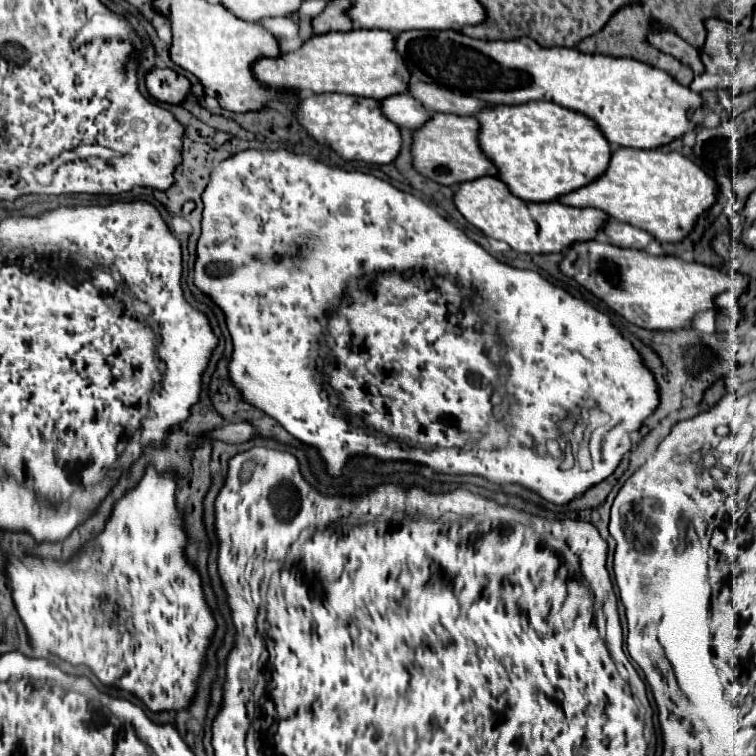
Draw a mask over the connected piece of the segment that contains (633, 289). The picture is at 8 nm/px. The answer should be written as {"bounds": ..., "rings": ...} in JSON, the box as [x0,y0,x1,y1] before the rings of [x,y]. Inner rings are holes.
{"bounds":[559,242,747,330],"rings":[[[575,242],[559,262],[561,274],[577,280],[583,288],[603,300],[627,322],[647,330],[685,328],[697,312],[711,310],[713,298],[731,286],[739,292],[747,288],[743,274],[723,274],[711,266],[683,262],[677,256],[651,256],[643,250],[619,248],[605,242]]]}

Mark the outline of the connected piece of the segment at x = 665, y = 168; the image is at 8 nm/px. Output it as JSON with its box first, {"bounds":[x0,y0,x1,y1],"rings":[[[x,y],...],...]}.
{"bounds":[559,148,717,244],"rings":[[[617,148],[607,170],[587,186],[561,194],[559,202],[579,208],[603,210],[611,220],[647,230],[661,244],[683,240],[701,212],[717,196],[717,184],[681,152]]]}

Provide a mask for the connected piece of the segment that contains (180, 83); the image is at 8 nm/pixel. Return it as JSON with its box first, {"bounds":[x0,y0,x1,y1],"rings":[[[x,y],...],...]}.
{"bounds":[145,68,189,104],"rings":[[[153,68],[147,72],[145,86],[155,100],[169,104],[183,102],[189,92],[189,80],[169,68]]]}

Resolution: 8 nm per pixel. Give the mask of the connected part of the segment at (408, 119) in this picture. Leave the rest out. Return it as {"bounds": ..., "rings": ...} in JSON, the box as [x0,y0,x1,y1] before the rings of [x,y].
{"bounds":[381,94,429,130],"rings":[[[395,94],[391,98],[383,98],[381,108],[383,108],[381,110],[383,116],[399,124],[399,128],[409,128],[409,130],[423,126],[423,122],[427,122],[429,116],[429,112],[419,102],[415,102],[415,98],[411,98],[409,94]]]}

